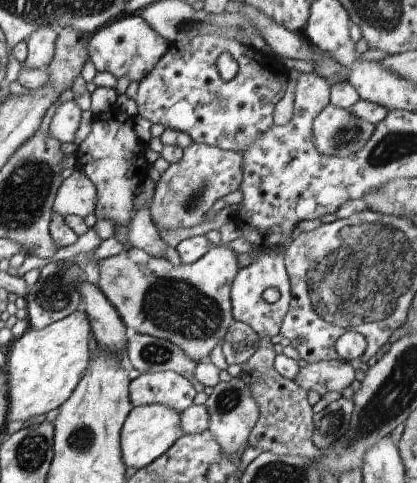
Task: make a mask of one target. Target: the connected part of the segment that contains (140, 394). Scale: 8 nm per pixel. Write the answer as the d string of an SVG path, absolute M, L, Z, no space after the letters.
M169 370L144 373L137 379L131 381L129 389L130 402L133 407L158 404L164 407L172 407L172 409L178 411L178 413L182 413L186 411L188 407L191 407L197 395L196 389L194 389L190 380Z

